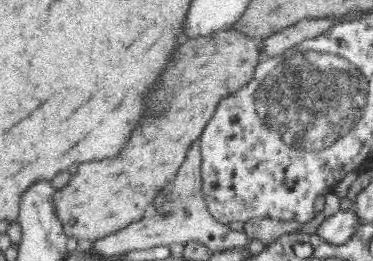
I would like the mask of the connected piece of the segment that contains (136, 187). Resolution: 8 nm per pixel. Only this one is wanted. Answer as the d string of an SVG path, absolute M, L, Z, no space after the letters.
M231 30L199 38L193 46L177 46L151 86L141 92L141 114L123 148L109 158L81 162L71 180L53 192L55 216L65 237L95 241L149 215L143 214L157 186L175 174L191 136L197 136L219 98L231 94L252 74L262 58L258 41Z

